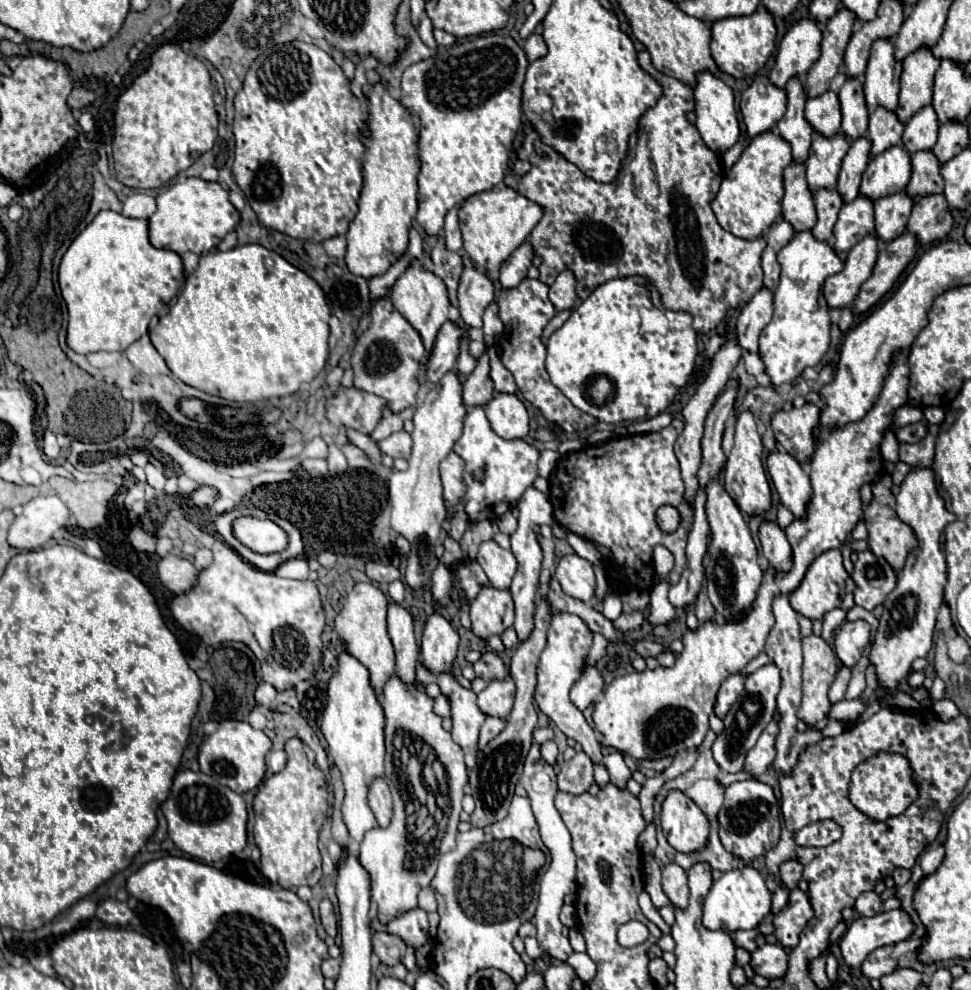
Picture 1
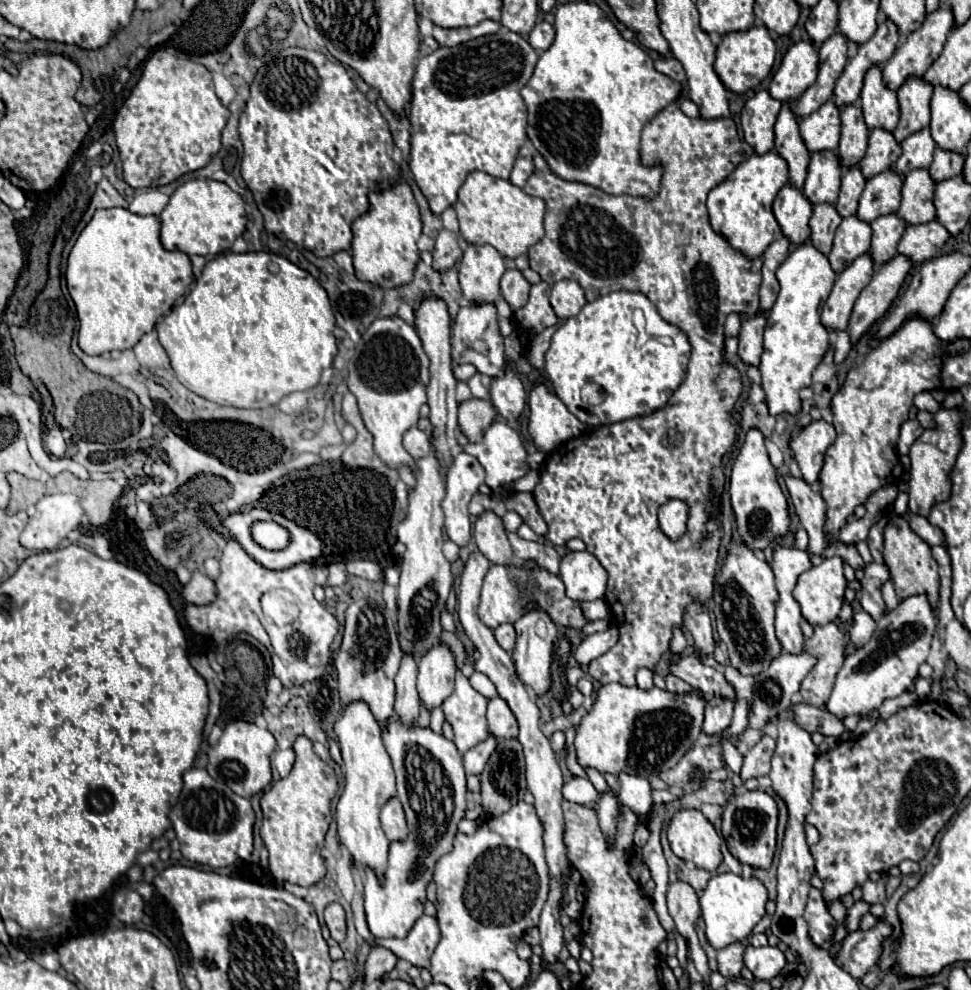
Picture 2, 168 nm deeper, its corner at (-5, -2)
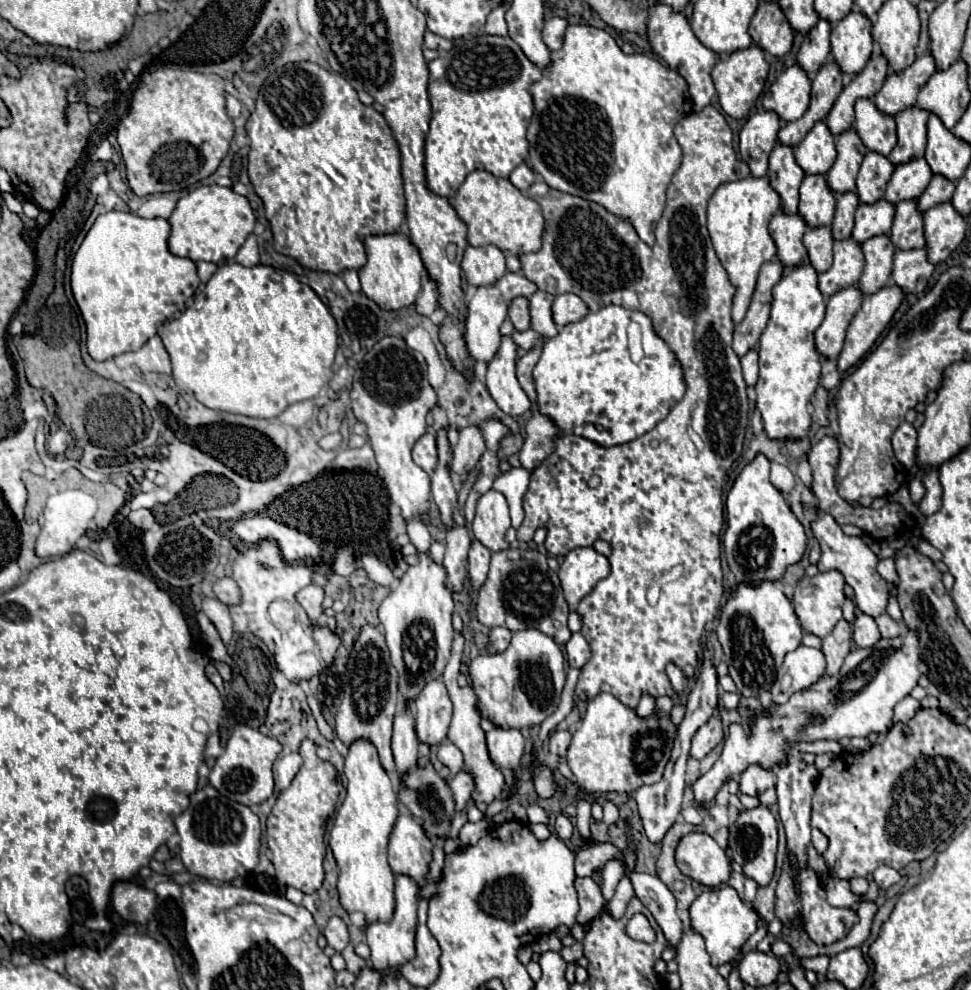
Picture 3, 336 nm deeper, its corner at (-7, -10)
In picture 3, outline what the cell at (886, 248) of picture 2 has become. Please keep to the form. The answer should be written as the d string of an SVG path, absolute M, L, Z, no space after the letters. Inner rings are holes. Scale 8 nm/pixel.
M876 235L862 243L862 251L866 265L858 281L858 287L864 295L870 295L888 285L896 247L888 235Z

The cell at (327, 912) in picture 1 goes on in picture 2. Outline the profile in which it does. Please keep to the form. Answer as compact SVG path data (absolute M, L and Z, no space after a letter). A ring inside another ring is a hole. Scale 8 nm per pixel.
M332 903L326 907L324 911L324 923L330 929L330 935L334 941L344 941L346 939L346 917L344 917L344 909L338 903Z

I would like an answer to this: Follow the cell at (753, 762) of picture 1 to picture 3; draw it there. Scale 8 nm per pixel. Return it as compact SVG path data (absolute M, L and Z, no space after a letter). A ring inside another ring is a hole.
M748 767L740 777L740 793L760 795L770 787L774 787L774 773L764 767Z

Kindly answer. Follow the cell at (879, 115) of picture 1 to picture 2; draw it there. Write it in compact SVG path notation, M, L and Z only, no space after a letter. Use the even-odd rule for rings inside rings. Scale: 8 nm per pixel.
M870 131L868 137L868 151L864 159L858 163L862 175L866 179L894 167L896 159L900 157L900 143L894 139L894 135L888 135L888 131Z

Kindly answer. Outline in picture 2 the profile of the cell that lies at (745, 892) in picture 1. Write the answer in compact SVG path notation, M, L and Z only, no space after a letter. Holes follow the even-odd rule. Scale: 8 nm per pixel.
M720 873L708 881L700 895L700 907L702 907L702 917L706 923L706 939L714 949L724 949L730 943L744 941L754 925L764 917L764 905L768 901L768 893L764 885L750 877L742 879L734 873Z

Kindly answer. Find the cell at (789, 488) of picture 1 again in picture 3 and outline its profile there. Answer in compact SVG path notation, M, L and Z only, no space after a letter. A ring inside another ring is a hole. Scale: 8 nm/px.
M816 509L816 519L812 521L812 533L814 533L814 539L820 543L820 549L822 549L818 569L820 571L830 571L830 569L840 571L844 575L846 583L856 593L856 597L854 597L856 605L870 617L882 615L886 611L886 603L888 603L888 583L876 571L878 559L876 559L874 551L860 537L844 535L840 525L834 521L834 517L822 509Z

